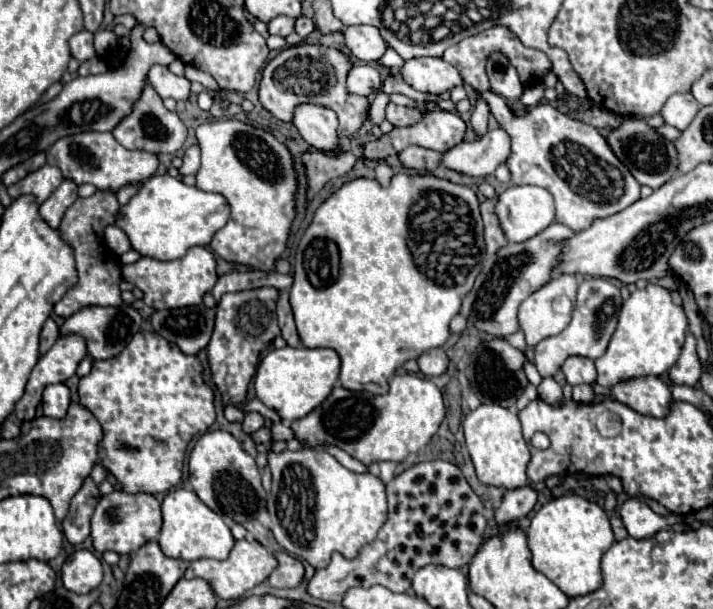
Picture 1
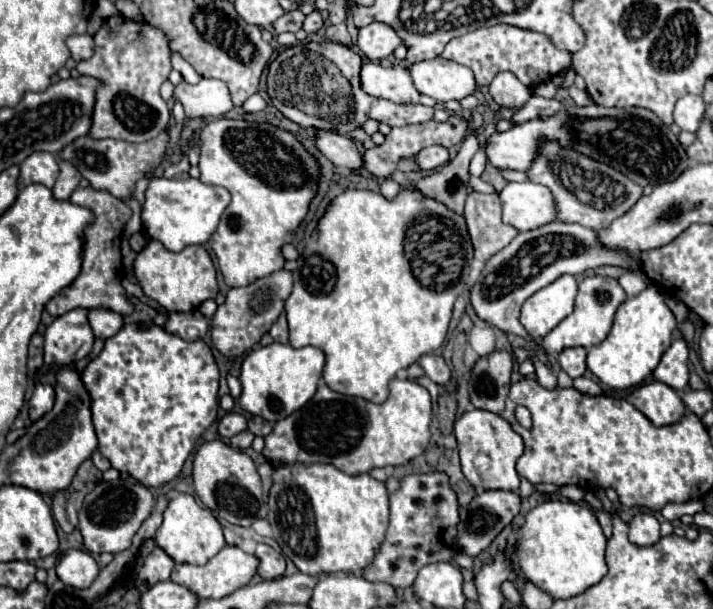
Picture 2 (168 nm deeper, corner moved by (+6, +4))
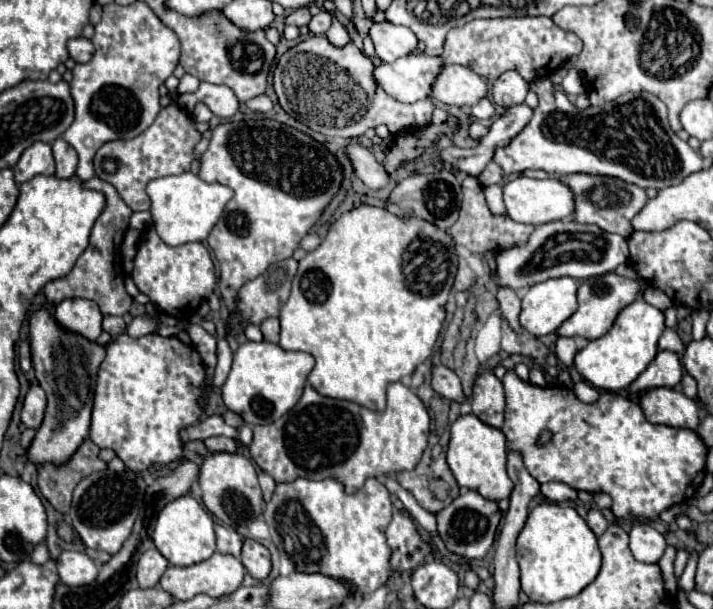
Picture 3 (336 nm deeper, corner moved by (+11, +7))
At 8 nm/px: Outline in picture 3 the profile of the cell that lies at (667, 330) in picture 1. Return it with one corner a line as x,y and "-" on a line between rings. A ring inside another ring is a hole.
636,299
634,303
630,303
620,311
612,329
606,335
590,341
582,351
576,353
574,367
578,369
578,373
586,383
590,383
600,391
626,389
654,359
662,331
664,331
664,313
648,305
644,299

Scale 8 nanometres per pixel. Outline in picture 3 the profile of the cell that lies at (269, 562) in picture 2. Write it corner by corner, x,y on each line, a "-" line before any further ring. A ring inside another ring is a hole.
244,539
240,561
248,569
248,573
258,581
264,581
270,573
270,567
272,567
268,549
254,539

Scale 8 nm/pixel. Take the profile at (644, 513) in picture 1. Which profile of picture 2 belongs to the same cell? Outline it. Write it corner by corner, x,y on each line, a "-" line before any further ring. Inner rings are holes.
639,512
629,522
629,540
637,546
651,546
661,538
659,520
653,514

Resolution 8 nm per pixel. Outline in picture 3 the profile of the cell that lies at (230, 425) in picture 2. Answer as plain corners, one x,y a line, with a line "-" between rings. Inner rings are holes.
220,415
206,417
204,421
200,421
196,425
190,425
190,427
180,429
180,439
184,443
188,443
188,441
204,441
204,439
214,437
214,435
224,435
224,437
236,439
238,445
242,447
242,441
238,439
238,431
234,427
228,427

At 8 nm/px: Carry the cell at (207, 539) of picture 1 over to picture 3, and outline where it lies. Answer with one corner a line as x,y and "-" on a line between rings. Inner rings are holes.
184,495
184,497
178,497
176,501
168,503
160,511
152,539
154,539
156,549
168,559
170,565
188,567
188,565
208,559
216,551
214,519
194,497

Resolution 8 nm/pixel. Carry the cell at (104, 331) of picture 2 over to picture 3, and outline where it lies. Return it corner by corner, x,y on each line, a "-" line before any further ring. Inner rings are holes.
106,315
104,317
104,331
108,331
114,339
116,339
116,335
122,335
124,333
124,329
126,329
126,321
122,319
122,317
114,317
114,315

